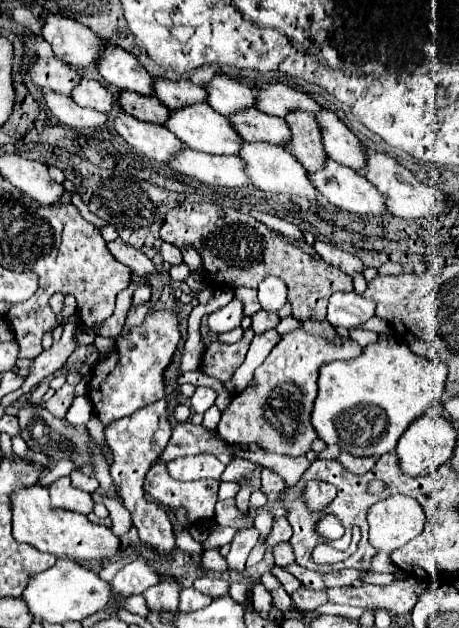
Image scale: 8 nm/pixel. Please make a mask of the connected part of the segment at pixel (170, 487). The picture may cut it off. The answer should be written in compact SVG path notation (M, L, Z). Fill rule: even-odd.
M160 460L146 474L144 490L152 500L164 504L166 508L184 506L190 514L192 526L198 526L202 518L214 516L214 504L218 500L218 482L212 478L202 478L194 482L172 480L166 462Z

